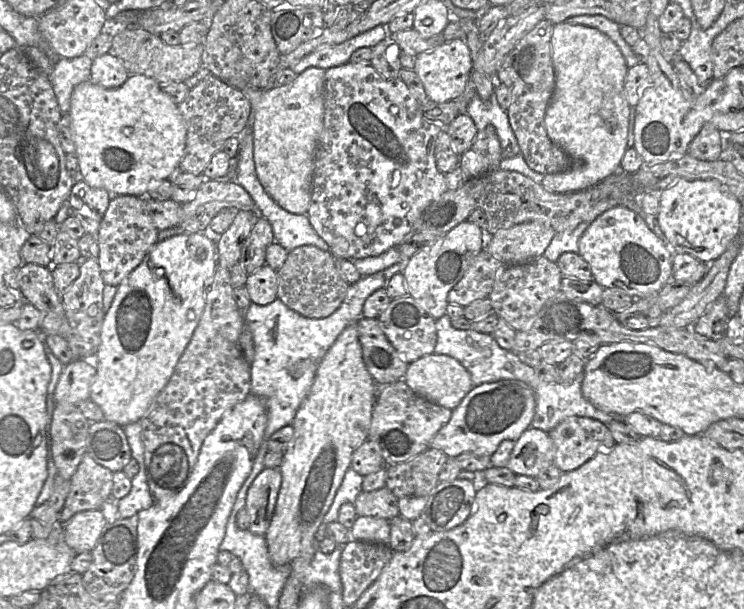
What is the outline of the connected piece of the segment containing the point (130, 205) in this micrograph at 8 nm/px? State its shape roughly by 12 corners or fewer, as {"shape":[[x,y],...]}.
{"shape":[[138,196],[112,197],[97,234],[105,285],[118,287],[158,242]]}

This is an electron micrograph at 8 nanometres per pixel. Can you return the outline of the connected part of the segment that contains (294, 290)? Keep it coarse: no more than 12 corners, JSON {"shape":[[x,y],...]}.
{"shape":[[330,251],[288,252],[277,298],[306,318],[331,315],[348,287]]}

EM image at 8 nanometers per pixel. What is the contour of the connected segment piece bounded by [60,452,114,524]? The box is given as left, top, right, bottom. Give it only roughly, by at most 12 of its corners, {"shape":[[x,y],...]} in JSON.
{"shape":[[87,452],[60,513],[99,510],[112,498],[114,473]]}

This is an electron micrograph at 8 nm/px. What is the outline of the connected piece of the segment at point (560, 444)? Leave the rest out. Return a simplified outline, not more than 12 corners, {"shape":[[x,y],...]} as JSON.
{"shape":[[571,416],[548,432],[554,465],[575,470],[615,446],[610,429]]}

